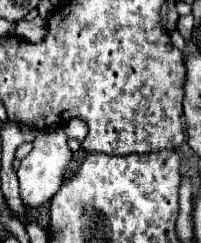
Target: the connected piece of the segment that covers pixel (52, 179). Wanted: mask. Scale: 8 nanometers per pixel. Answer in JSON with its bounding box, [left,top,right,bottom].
[17,129,73,209]

